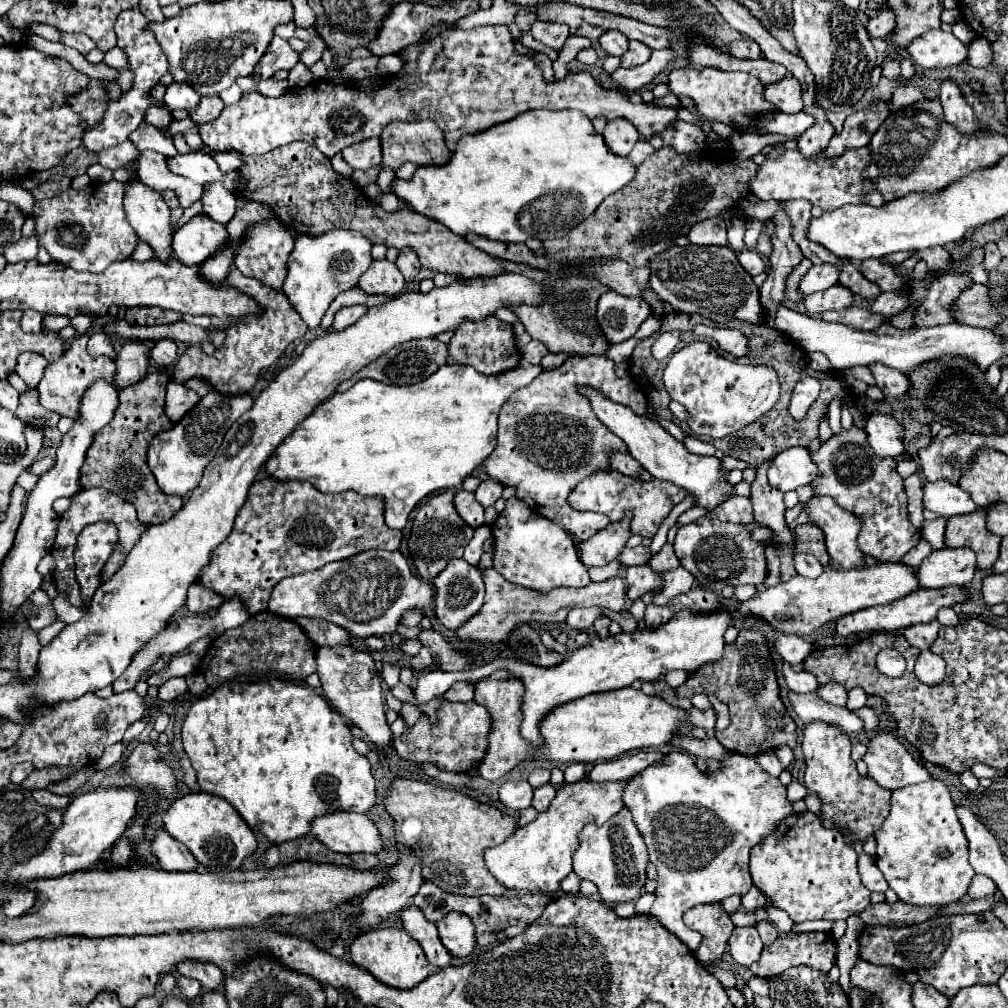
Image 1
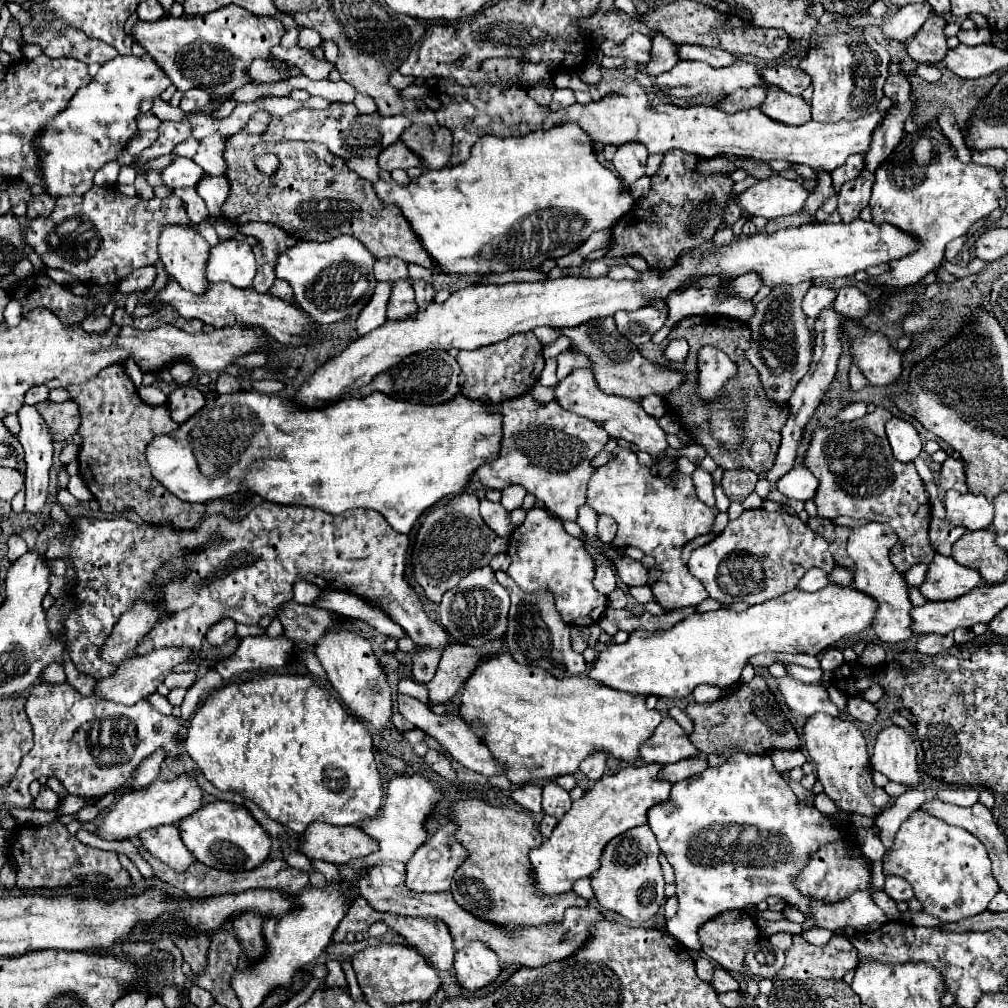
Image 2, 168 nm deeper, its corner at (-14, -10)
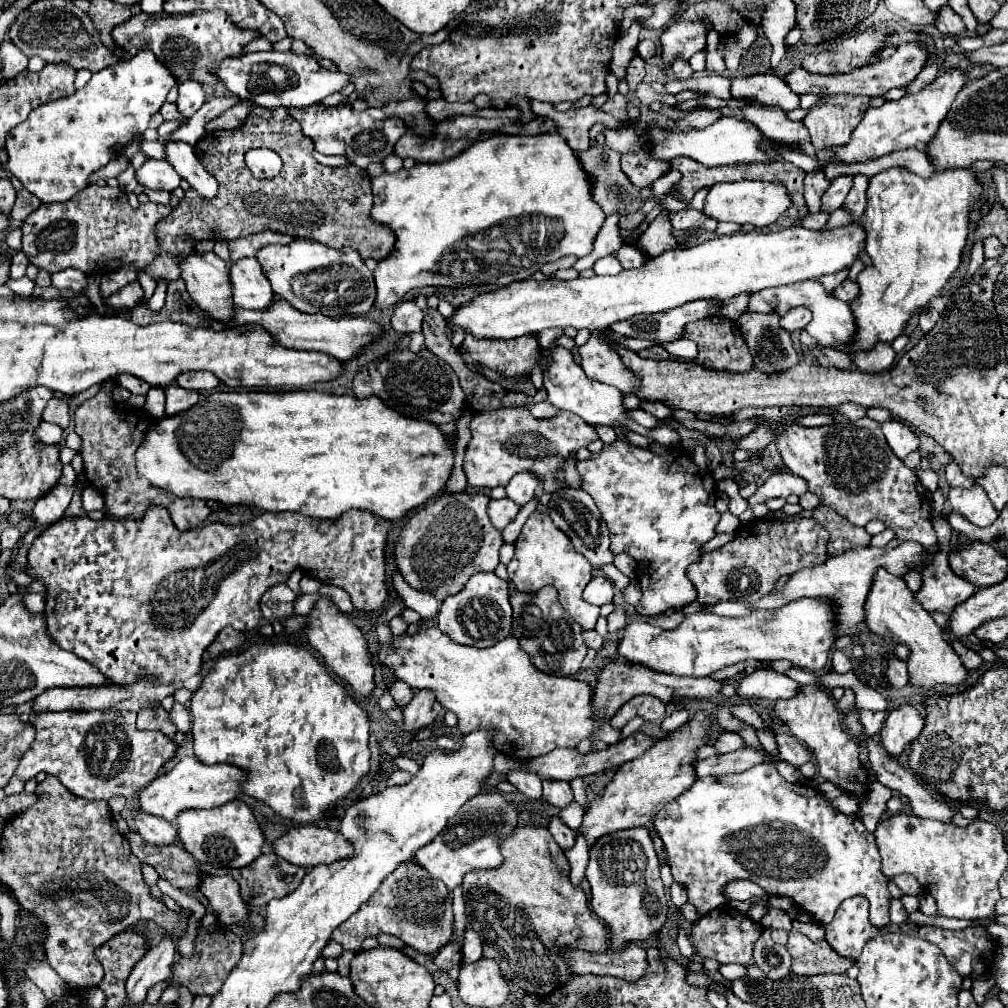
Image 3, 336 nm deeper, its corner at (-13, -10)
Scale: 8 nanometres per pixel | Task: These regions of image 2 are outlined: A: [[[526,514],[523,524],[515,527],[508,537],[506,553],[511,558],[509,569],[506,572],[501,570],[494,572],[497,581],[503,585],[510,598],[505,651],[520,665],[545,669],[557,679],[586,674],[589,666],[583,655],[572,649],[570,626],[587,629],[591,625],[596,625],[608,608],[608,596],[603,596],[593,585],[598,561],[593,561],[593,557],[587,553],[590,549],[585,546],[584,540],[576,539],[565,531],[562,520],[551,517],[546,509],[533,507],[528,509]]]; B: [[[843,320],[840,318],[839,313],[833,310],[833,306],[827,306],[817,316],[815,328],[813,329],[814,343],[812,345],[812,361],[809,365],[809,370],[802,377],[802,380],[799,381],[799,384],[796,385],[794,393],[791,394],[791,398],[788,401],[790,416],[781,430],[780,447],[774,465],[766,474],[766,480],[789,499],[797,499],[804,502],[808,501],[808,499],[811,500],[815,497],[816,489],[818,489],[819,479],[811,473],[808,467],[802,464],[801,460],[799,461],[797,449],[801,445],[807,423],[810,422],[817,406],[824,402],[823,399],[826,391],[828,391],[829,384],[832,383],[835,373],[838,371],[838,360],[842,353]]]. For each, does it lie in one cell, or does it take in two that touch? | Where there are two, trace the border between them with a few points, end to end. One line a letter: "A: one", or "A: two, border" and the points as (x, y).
A: two, border (506, 571), (522, 590), (546, 589), (552, 595), (556, 610), (569, 626)
B: two, border (799, 461), (776, 483), (776, 486)

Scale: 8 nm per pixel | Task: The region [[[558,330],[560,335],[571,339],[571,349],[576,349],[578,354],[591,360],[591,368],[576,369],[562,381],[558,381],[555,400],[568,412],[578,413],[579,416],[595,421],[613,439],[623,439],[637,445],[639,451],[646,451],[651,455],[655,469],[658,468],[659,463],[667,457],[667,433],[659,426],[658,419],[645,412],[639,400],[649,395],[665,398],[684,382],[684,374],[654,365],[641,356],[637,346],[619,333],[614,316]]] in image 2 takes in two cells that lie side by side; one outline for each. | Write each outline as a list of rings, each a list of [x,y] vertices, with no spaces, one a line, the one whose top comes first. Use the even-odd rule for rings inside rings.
[[[614,316],[602,317],[571,328],[558,328],[560,335],[571,339],[571,349],[591,360],[590,370],[595,383],[606,395],[616,395],[632,400],[642,400],[649,395],[665,398],[684,382],[684,374],[669,368],[654,365],[641,356],[636,345],[630,343],[617,330]]]
[[[590,368],[576,369],[573,373],[567,374],[562,381],[558,381],[555,400],[568,412],[578,413],[579,416],[595,421],[613,439],[623,439],[627,443],[637,445],[639,451],[646,451],[653,458],[655,469],[667,457],[667,433],[659,426],[658,419],[648,415],[639,401],[602,393]]]

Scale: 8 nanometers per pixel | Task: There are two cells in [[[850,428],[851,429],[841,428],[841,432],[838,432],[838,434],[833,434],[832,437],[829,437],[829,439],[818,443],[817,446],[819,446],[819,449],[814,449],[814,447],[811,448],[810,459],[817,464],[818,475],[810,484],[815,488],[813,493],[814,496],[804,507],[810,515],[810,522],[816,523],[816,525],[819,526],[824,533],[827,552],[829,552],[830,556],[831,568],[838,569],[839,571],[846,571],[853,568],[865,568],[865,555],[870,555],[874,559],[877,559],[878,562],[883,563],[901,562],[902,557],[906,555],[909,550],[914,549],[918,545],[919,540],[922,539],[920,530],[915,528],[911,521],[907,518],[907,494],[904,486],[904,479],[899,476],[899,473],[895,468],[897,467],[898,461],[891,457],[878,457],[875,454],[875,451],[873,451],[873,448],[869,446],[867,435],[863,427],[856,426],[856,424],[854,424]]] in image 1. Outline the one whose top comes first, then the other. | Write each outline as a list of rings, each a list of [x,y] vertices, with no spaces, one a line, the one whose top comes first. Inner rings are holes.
[[[854,424],[818,443],[819,449],[811,448],[810,459],[817,464],[818,475],[812,481],[814,497],[829,496],[862,519],[862,531],[858,544],[864,555],[870,555],[878,562],[901,562],[909,550],[914,549],[922,539],[920,530],[909,521],[907,494],[904,479],[897,472],[897,462],[891,457],[878,457],[869,446],[863,427]]]
[[[829,496],[812,497],[805,505],[810,515],[810,522],[822,529],[827,552],[829,552],[831,568],[846,571],[853,568],[865,568],[865,555],[859,548],[858,537],[862,531],[862,519],[854,515]]]

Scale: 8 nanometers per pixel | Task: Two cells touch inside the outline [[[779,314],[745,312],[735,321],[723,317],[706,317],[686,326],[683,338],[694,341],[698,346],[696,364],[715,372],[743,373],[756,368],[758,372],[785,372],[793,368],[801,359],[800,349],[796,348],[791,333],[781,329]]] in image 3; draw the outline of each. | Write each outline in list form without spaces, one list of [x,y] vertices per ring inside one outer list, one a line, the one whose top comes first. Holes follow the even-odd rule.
[[[745,312],[735,322],[741,331],[742,338],[746,342],[753,358],[753,368],[758,372],[774,373],[785,372],[785,369],[793,368],[801,359],[800,349],[796,348],[791,339],[791,333],[781,329],[779,314],[777,313],[750,313]]]
[[[712,316],[691,322],[686,326],[683,338],[696,343],[698,355],[695,358],[695,362],[703,368],[714,369],[715,372],[731,373],[749,372],[753,369],[752,354],[742,338],[737,323],[729,318]]]

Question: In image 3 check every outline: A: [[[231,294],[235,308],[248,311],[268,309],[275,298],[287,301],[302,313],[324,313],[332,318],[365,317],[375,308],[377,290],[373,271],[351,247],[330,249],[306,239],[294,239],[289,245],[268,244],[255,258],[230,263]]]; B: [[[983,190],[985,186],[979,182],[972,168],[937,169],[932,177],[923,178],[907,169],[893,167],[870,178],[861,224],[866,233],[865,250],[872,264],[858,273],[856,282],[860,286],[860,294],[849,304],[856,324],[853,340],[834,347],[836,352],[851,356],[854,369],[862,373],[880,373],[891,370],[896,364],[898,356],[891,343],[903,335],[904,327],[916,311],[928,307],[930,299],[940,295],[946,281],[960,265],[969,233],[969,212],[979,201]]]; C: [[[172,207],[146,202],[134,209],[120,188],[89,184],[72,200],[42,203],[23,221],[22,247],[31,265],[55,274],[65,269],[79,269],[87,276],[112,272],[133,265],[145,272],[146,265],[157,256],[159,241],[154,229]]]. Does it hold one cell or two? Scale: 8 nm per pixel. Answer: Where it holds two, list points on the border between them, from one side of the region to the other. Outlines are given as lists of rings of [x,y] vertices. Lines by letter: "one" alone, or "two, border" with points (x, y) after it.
A: two, border (254, 258), (269, 282), (275, 297)
B: two, border (890, 344), (879, 341), (870, 349), (857, 351), (850, 355)
C: one

